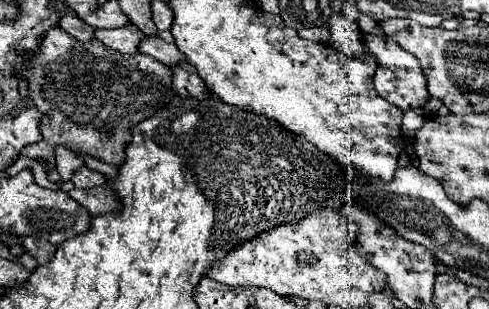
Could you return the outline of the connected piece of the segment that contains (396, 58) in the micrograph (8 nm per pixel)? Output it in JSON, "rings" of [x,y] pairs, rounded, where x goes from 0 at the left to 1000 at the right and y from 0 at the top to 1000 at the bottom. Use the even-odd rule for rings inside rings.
{"rings":[[[767,110],[746,117],[742,149],[771,188],[771,233],[767,233],[763,259],[767,259],[767,291],[775,298],[775,311],[783,311],[787,324],[796,324],[800,337],[808,337],[820,356],[857,350],[873,330],[877,298],[873,298],[869,239],[865,239],[857,194],[845,175],[816,155],[816,142],[804,123],[791,123],[791,117],[783,123],[783,117],[767,117]]]}

